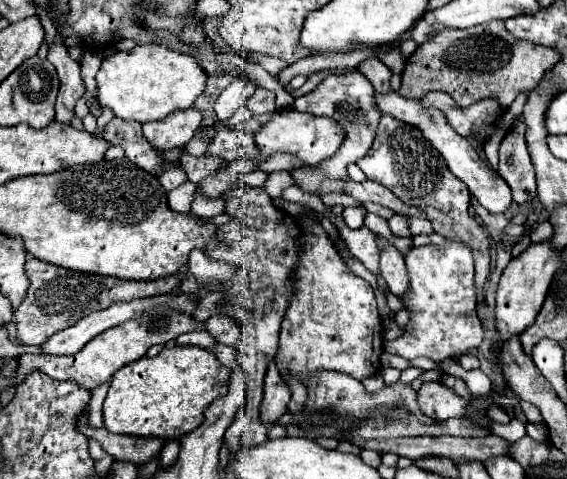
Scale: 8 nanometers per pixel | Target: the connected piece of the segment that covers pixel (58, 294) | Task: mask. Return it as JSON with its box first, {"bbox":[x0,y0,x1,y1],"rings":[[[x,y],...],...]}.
{"bbox":[17,257,181,345],"rings":[[[29,257],[25,263],[25,271],[29,275],[31,287],[25,303],[21,303],[17,311],[17,337],[25,345],[43,345],[51,335],[55,335],[61,329],[67,329],[75,325],[79,319],[93,311],[101,311],[117,301],[129,301],[137,297],[153,297],[153,295],[165,295],[177,287],[181,281],[181,275],[173,275],[173,279],[157,279],[153,283],[135,283],[125,281],[117,277],[101,277],[93,273],[81,273],[63,269],[51,263],[45,263],[41,259]]]}

